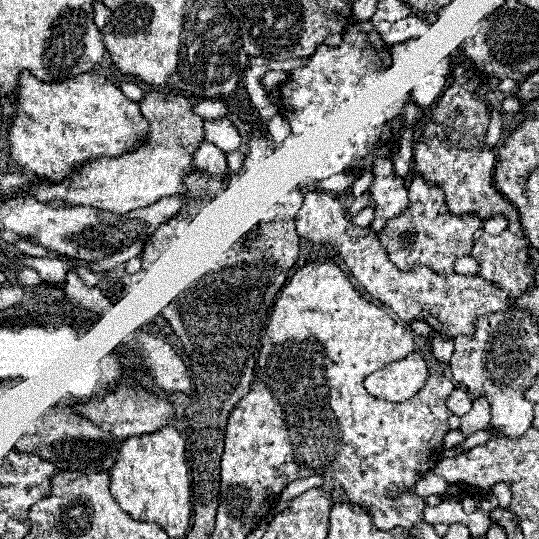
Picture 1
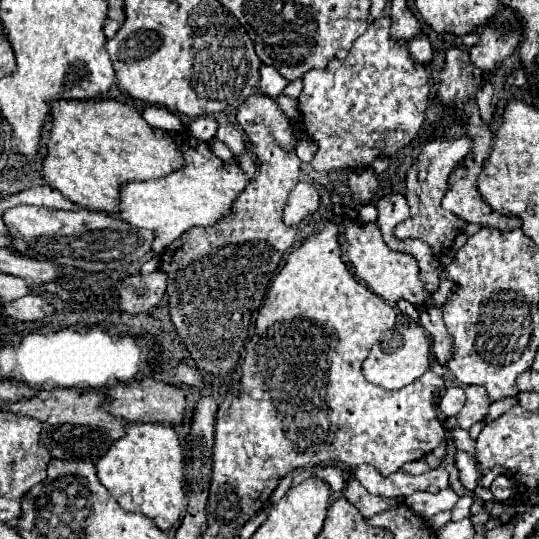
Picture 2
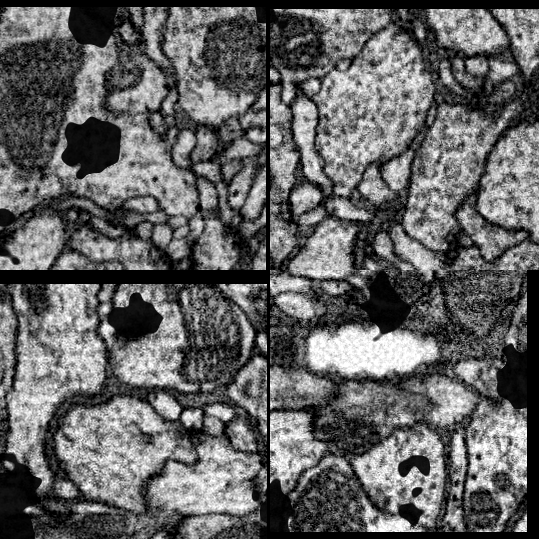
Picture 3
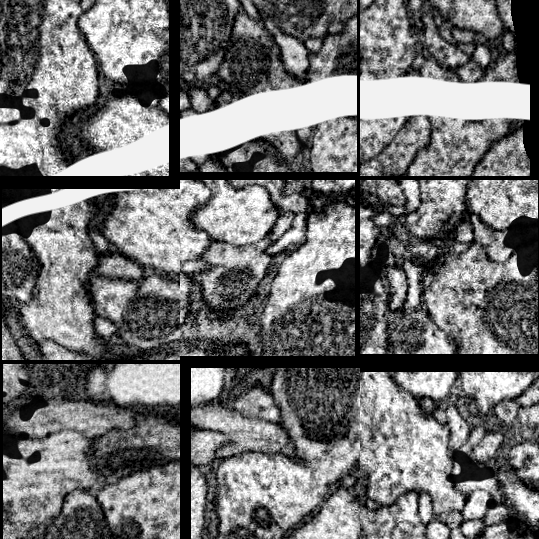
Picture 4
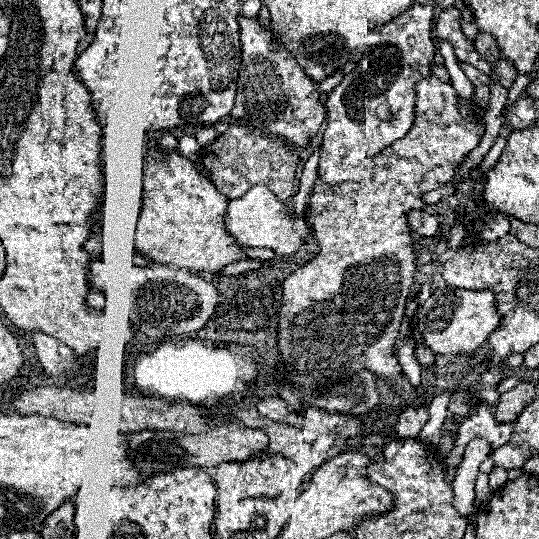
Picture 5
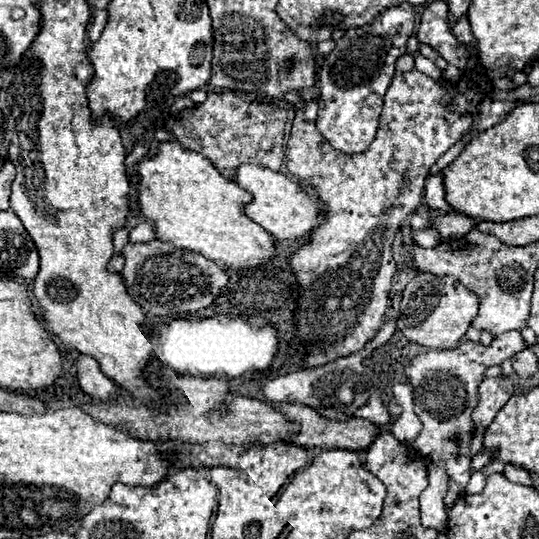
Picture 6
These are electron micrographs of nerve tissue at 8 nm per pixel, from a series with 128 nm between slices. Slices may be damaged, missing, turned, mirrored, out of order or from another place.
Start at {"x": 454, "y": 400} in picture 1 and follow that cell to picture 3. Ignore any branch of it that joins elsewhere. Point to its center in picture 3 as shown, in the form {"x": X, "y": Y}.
{"x": 183, "y": 145}

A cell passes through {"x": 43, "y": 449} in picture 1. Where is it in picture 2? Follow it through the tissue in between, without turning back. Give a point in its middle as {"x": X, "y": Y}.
{"x": 74, "y": 426}

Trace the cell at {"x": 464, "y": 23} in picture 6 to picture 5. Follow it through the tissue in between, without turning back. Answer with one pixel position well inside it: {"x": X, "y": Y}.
{"x": 485, "y": 44}

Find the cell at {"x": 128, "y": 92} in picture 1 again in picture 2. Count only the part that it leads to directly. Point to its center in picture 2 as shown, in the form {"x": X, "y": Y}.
{"x": 156, "y": 116}

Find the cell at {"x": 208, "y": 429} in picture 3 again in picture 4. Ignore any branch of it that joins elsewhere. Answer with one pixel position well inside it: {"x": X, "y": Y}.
{"x": 200, "y": 102}

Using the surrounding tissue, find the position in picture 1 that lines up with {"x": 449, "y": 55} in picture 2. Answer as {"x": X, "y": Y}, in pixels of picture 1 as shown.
{"x": 458, "y": 65}

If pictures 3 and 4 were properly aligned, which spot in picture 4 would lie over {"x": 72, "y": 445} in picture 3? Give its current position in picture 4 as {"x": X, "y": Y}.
{"x": 62, "y": 146}

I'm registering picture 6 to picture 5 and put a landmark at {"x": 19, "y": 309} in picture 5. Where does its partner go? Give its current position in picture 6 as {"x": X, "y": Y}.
{"x": 48, "y": 312}

